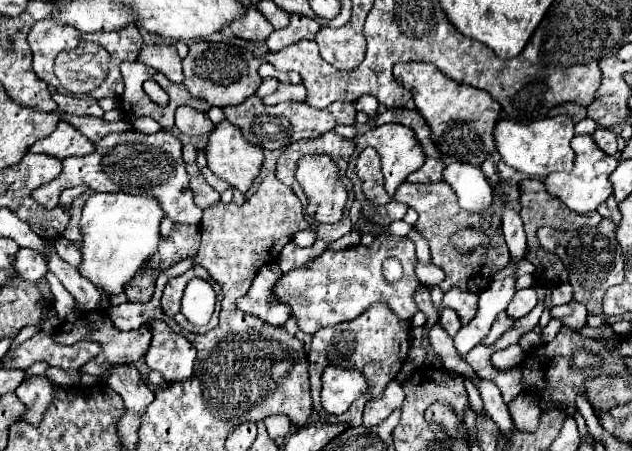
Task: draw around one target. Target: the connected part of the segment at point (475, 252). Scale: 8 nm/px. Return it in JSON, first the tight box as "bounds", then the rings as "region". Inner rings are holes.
{"bounds":[393,181,507,293],"region":[[[405,181],[397,189],[397,193],[393,197],[397,201],[407,203],[409,207],[415,207],[419,211],[419,219],[413,225],[413,229],[427,239],[427,243],[431,247],[433,263],[447,273],[445,281],[441,283],[443,291],[447,291],[447,287],[455,285],[455,287],[463,287],[463,289],[467,289],[471,293],[479,293],[489,285],[491,275],[497,269],[507,265],[507,247],[505,247],[505,241],[501,239],[501,235],[497,233],[497,229],[501,225],[499,199],[495,199],[495,203],[493,203],[493,219],[491,219],[491,223],[487,223],[487,219],[479,219],[479,215],[469,215],[467,211],[463,211],[457,205],[455,191],[451,187],[447,187],[447,181],[439,181],[439,183],[407,183]],[[465,229],[483,231],[489,237],[489,243],[479,245],[479,247],[469,249],[469,251],[457,251],[457,247],[451,245],[451,235],[459,233],[459,231],[465,231]]]}

